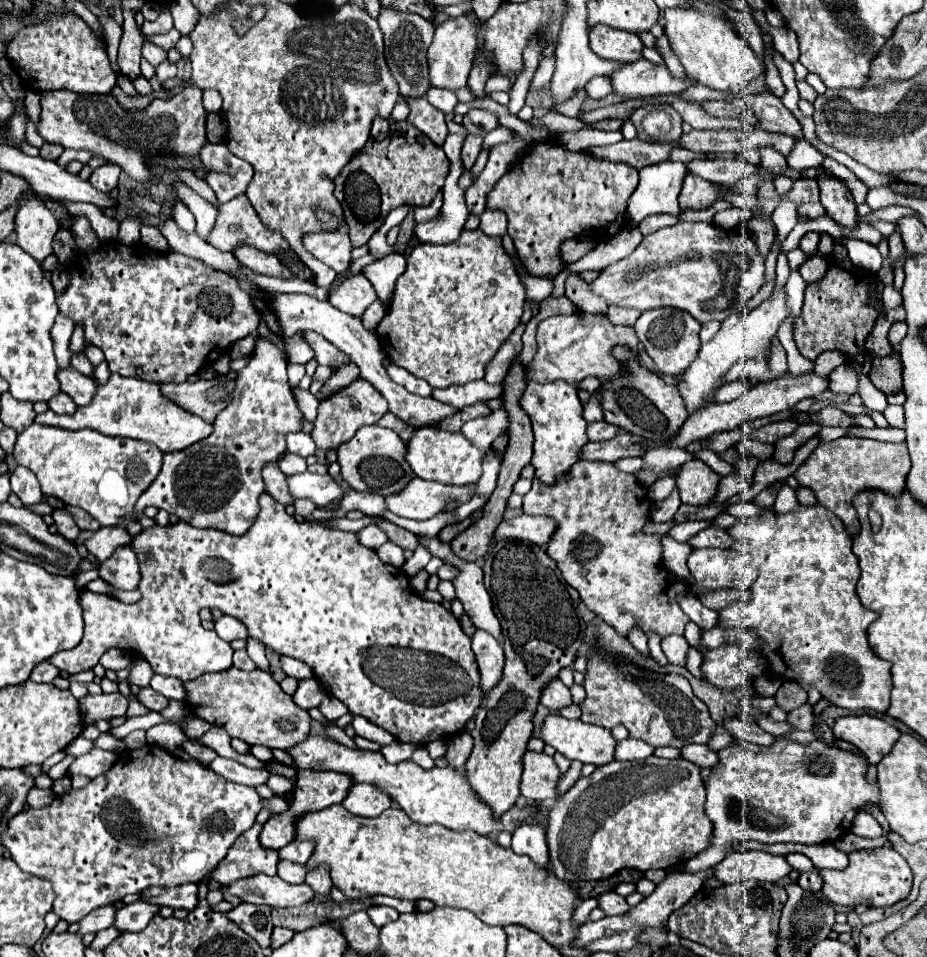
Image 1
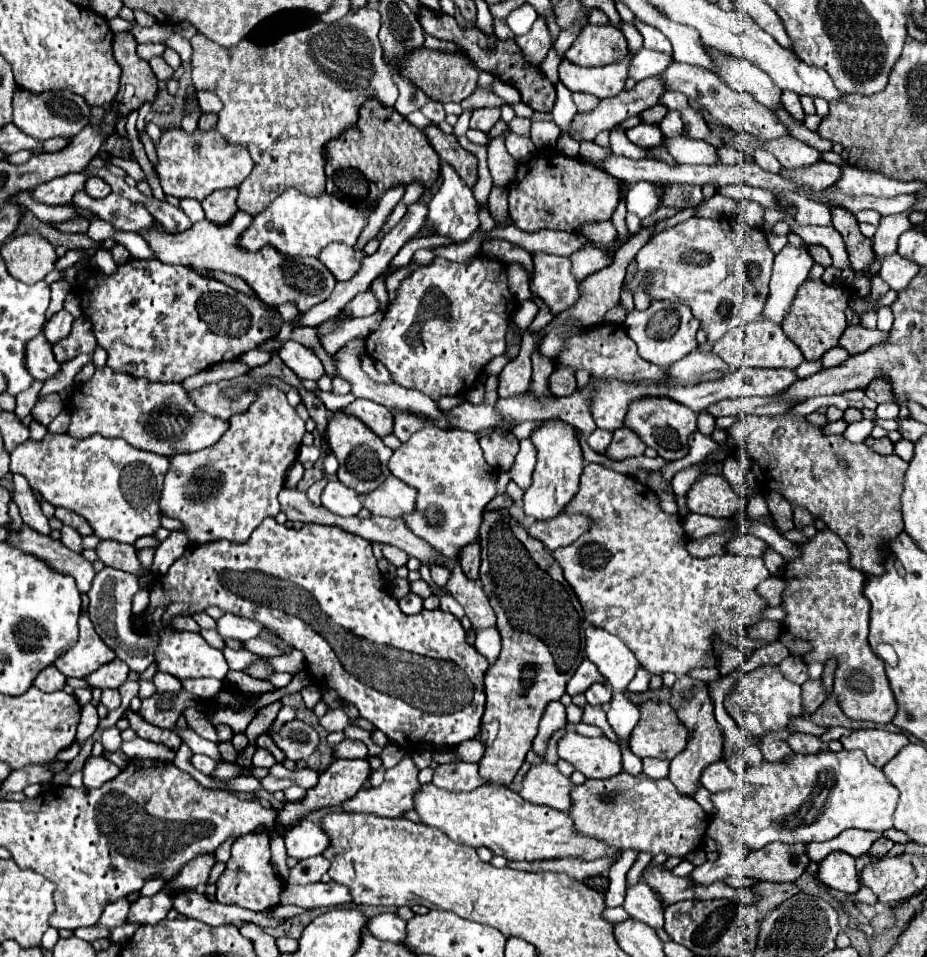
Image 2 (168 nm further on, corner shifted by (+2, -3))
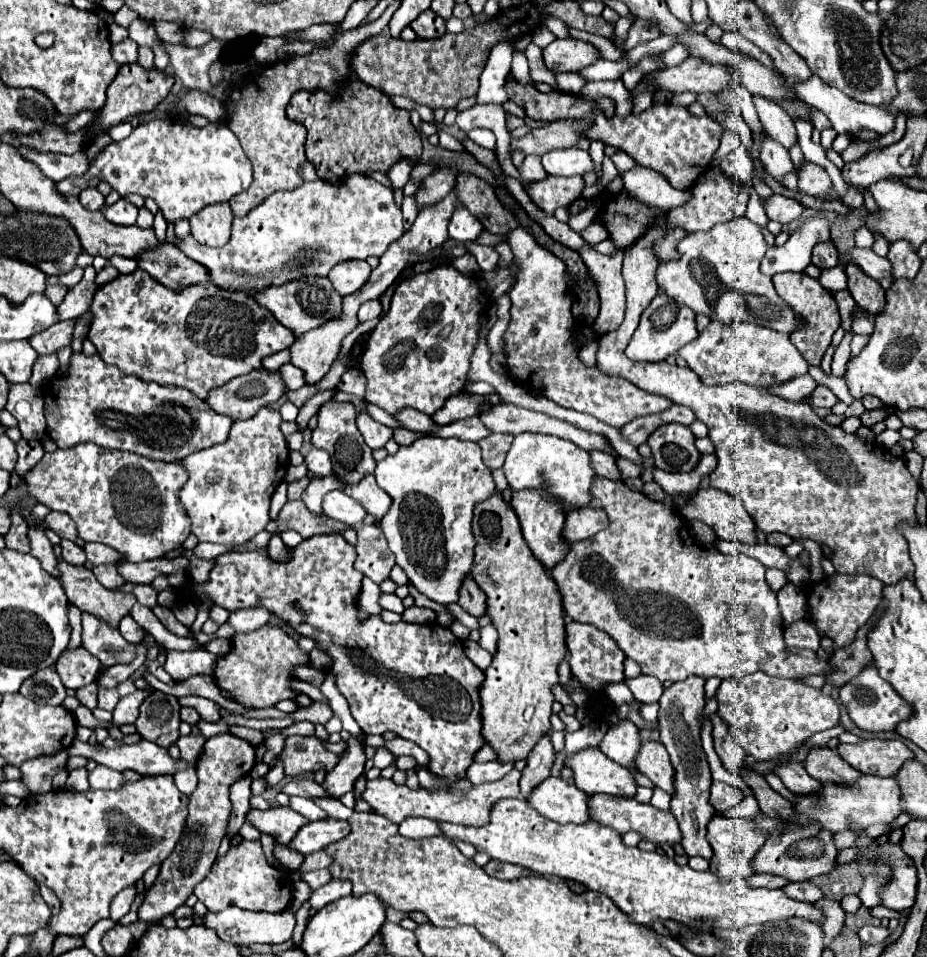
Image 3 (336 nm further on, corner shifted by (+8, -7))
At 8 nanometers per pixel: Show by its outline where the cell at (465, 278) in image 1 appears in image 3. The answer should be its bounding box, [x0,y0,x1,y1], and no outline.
[360,265,490,415]

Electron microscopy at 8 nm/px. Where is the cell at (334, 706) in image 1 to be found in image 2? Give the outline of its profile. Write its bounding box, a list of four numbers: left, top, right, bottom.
[318,707,350,731]

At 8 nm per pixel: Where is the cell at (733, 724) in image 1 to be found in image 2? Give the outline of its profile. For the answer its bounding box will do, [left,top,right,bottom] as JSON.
[760,739,792,761]

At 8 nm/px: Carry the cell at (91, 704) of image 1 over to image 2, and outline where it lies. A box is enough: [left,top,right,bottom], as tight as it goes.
[100,689,120,711]

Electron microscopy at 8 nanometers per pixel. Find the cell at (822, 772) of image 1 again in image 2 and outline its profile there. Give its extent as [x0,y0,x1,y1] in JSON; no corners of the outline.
[710,749,898,849]

